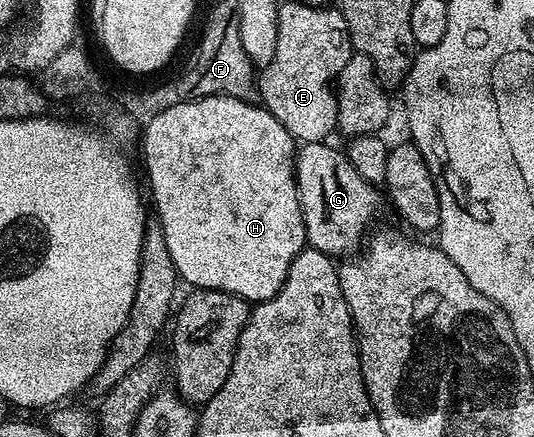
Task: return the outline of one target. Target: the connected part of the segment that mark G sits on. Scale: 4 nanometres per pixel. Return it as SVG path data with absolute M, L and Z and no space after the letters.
M329 142L302 143L296 149L297 193L305 219L305 239L308 247L325 252L334 258L345 258L362 247L363 241L370 231L369 223L381 212L383 192L378 185L369 184L367 178L363 178L359 174L359 170L355 170L355 166L351 166L351 162L345 157L345 153L340 147L332 148L331 145L332 143Z

